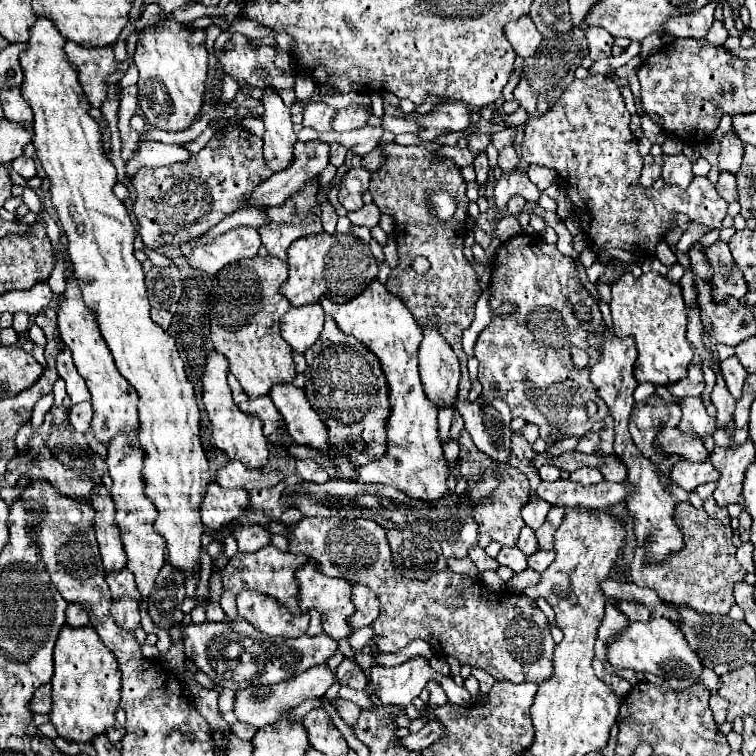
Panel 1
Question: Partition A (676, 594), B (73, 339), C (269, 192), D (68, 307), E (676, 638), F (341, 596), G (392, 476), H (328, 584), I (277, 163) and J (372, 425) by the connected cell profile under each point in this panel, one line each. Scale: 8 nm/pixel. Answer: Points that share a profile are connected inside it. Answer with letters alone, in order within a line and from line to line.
A
B D
C
E
F H
G
I
J

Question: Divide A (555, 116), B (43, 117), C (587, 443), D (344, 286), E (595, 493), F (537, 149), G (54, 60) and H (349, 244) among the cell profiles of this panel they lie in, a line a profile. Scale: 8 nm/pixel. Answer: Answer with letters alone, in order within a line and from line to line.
A F
B G
C
D H
E

